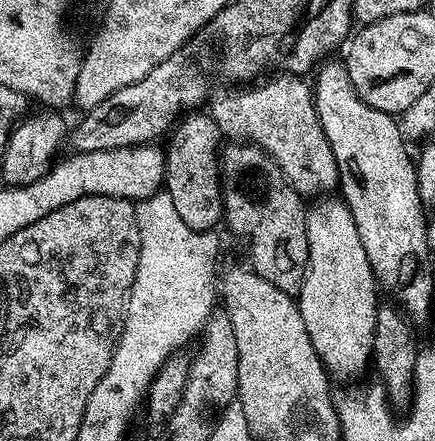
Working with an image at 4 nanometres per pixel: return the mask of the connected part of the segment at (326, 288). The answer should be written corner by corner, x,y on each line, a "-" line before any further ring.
320,197
316,203
307,208
306,237
308,238
308,268
298,292
298,302
302,321
306,325
306,333
310,333
310,341
324,362
324,369
333,380
356,379
364,370
369,370
374,345
374,321
376,320
376,291
378,284
376,274
372,271
370,261
366,257
366,249
362,249
362,237
358,237
358,229
354,225
354,217
345,205
343,198

